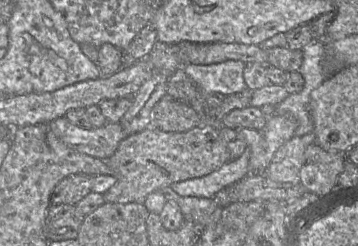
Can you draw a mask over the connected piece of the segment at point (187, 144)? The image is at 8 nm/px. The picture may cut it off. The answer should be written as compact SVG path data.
M202 124L187 132L163 132L153 127L126 136L119 144L114 154L107 160L107 164L116 178L115 184L103 195L105 203L140 203L146 197L160 188L170 186L180 181L199 178L219 169L230 160L230 153L219 135L219 130L213 125Z

